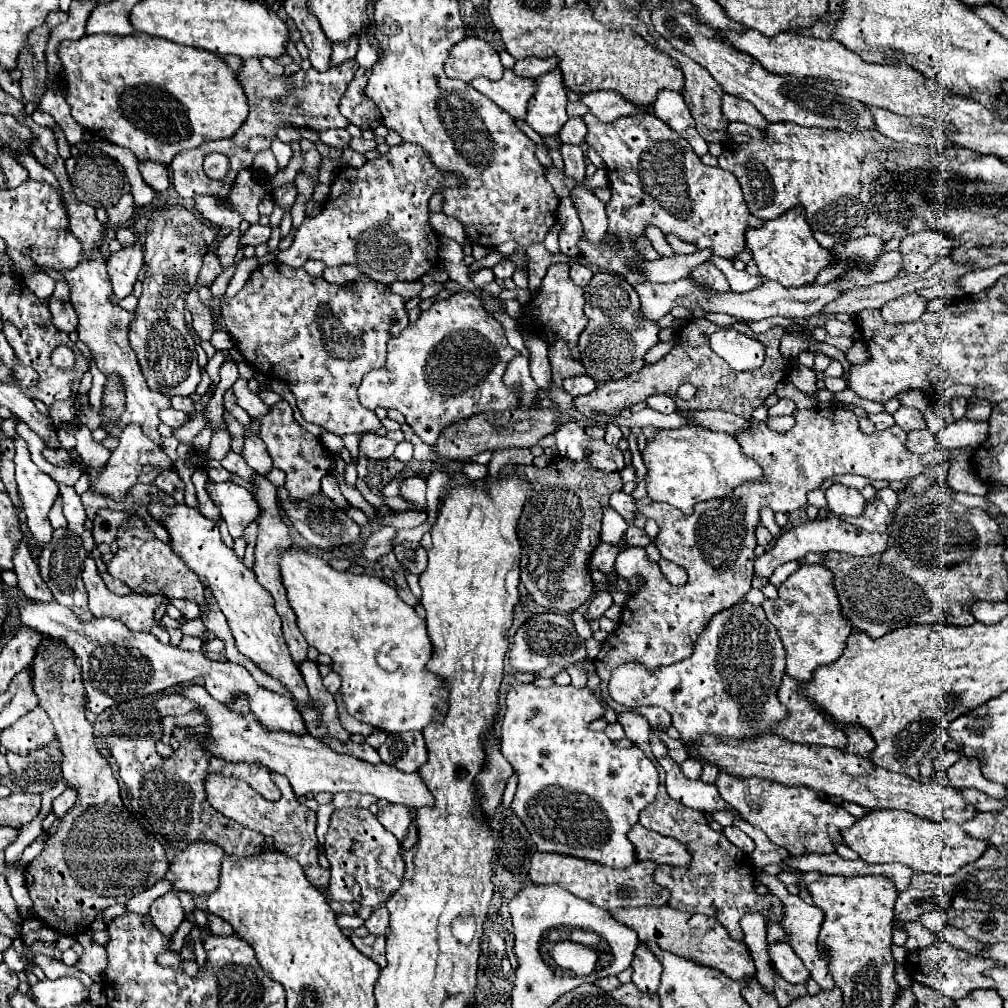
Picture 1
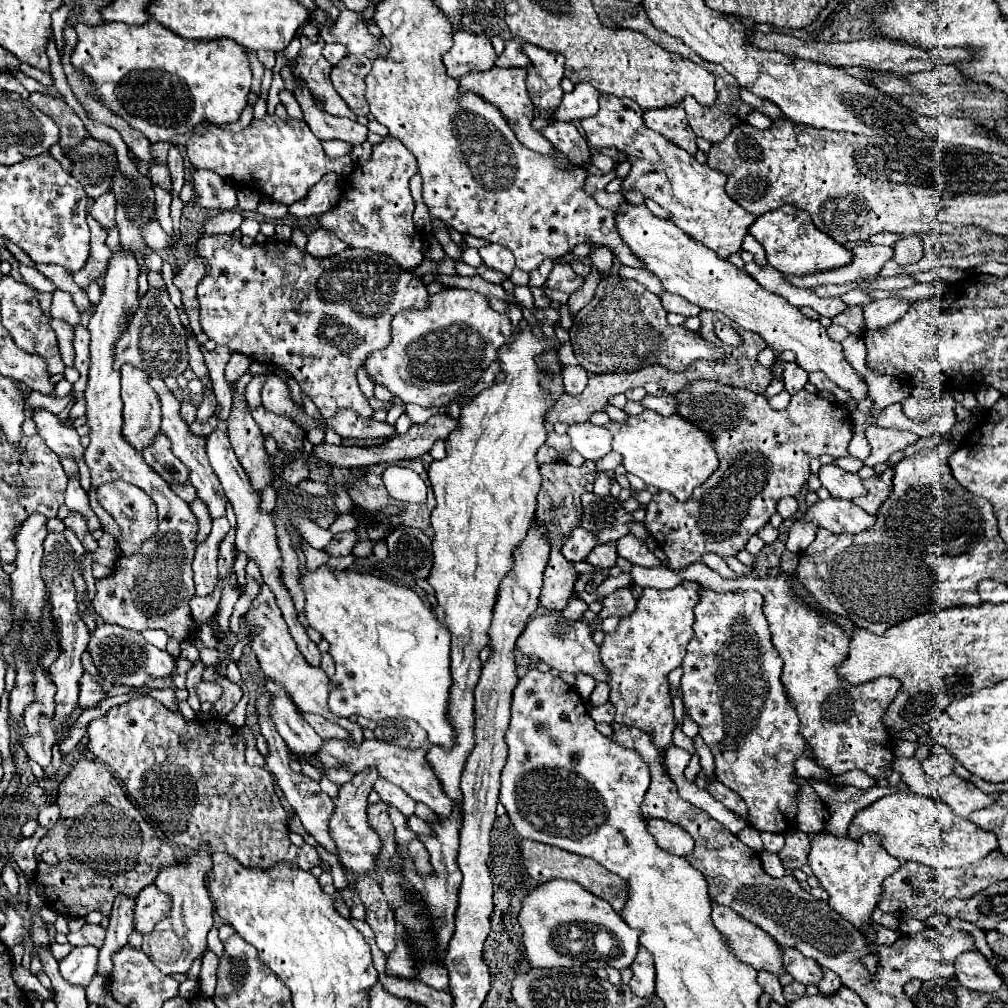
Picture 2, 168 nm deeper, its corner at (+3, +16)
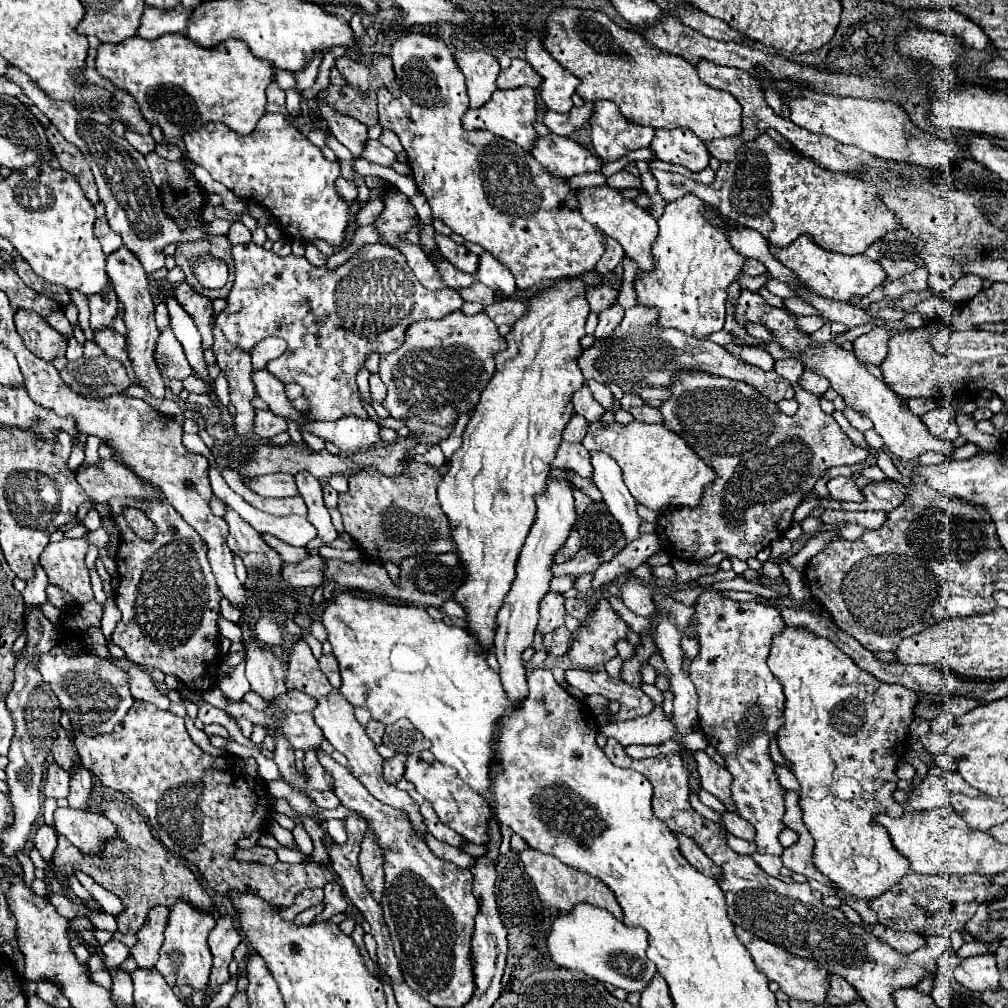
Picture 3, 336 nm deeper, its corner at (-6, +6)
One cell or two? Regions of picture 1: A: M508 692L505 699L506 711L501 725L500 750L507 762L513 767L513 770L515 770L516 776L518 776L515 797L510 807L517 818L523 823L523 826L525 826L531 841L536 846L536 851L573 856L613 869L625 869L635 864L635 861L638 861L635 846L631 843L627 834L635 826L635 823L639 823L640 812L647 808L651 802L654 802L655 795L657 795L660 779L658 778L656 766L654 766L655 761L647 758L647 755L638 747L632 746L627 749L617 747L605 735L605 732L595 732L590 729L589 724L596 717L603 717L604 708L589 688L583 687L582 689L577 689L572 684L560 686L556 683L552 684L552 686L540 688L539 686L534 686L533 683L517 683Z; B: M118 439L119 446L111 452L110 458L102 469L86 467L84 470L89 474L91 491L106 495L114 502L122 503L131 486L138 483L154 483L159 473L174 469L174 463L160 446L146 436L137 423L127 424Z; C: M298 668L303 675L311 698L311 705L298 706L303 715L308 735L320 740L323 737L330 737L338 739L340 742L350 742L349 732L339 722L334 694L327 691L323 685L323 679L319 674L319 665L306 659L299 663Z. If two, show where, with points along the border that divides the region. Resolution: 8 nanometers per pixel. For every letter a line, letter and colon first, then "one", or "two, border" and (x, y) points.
A: one
B: one
C: one

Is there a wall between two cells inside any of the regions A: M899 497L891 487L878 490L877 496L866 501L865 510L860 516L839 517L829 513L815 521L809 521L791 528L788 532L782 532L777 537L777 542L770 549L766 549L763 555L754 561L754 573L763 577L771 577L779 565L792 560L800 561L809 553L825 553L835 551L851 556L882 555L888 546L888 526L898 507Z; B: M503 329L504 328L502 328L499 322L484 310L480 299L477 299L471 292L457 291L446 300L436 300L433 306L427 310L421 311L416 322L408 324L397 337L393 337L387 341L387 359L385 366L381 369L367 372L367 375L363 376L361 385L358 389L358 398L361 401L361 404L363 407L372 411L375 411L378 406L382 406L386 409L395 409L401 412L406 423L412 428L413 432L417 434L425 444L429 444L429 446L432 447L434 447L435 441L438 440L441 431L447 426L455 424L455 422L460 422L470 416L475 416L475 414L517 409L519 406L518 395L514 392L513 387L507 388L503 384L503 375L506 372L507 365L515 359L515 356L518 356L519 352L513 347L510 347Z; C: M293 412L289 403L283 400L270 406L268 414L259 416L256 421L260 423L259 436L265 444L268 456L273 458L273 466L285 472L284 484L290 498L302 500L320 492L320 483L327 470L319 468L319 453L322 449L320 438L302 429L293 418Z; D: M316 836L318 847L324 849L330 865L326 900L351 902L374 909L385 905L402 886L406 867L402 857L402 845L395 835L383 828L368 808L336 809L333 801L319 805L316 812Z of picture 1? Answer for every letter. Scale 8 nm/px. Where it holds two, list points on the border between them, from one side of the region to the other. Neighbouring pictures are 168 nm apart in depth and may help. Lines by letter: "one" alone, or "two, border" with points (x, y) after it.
A: two, border (842, 518), (851, 522), (856, 527), (885, 533)
B: one
C: one
D: two, border (335, 808), (330, 814), (328, 828), (324, 835), (323, 847)

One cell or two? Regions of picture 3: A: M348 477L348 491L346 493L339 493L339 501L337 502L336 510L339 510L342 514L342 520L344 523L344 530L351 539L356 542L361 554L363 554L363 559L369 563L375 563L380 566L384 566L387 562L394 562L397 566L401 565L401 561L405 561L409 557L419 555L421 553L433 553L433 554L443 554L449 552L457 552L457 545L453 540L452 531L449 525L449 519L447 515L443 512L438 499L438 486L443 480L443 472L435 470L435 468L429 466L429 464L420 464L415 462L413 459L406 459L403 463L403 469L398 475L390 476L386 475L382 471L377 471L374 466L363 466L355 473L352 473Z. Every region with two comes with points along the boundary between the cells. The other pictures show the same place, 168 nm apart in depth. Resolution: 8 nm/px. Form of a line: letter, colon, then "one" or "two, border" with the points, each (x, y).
A: one

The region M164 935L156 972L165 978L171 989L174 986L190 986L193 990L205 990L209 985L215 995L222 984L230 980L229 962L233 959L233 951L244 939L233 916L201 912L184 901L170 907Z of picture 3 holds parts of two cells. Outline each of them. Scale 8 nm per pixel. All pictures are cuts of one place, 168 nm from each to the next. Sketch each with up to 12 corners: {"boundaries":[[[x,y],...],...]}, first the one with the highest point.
{"boundaries":[[[170,907],[155,969],[171,989],[205,990],[217,914]],[[217,915],[208,946],[208,985],[217,995],[230,980],[229,962],[243,941],[233,916]]]}

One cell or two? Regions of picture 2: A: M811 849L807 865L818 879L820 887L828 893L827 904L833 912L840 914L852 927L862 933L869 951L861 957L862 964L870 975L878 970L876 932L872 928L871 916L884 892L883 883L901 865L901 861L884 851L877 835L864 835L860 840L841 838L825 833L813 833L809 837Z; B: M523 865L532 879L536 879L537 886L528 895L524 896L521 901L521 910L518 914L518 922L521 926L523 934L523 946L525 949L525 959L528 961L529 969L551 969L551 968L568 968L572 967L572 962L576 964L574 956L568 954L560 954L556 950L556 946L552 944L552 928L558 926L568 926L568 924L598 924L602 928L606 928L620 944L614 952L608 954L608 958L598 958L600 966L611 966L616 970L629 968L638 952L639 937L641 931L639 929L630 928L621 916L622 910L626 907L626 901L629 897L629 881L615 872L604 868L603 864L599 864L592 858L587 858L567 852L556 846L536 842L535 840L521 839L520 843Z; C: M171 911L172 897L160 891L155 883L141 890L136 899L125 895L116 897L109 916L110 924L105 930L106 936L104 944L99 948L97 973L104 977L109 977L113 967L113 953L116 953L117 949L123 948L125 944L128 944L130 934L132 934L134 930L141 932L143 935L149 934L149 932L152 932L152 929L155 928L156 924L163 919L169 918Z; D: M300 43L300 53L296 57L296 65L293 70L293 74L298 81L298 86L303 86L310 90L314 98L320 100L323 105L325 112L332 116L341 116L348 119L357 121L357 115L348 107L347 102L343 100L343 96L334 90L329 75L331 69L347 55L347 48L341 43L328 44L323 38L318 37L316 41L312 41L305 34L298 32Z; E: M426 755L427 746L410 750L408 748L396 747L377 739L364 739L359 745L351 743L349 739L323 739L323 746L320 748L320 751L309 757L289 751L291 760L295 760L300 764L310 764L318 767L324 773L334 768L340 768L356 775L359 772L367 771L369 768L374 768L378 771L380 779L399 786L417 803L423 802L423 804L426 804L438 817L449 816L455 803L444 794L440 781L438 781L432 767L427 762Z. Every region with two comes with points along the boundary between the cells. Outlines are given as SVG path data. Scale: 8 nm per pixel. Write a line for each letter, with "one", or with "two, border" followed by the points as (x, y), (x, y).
A: one
B: two, border (537, 883), (544, 882), (553, 877), (573, 880), (607, 901), (620, 913)
C: two, border (135, 899), (134, 914), (135, 929)
D: two, border (327, 43), (322, 48), (322, 54), (332, 67)
E: one

